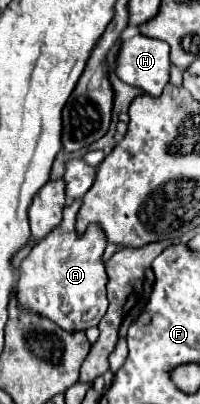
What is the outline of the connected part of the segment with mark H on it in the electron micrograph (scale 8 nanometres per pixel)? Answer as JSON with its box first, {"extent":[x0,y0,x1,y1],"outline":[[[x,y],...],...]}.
{"extent":[117,35,169,97],"outline":[[[135,35],[119,51],[117,77],[143,89],[151,97],[159,97],[169,83],[169,69],[169,45],[165,41]]]}

